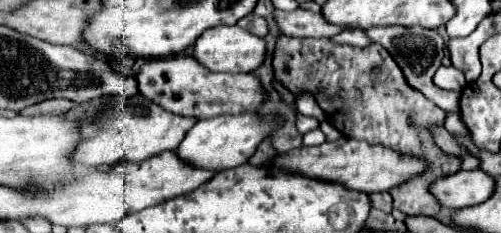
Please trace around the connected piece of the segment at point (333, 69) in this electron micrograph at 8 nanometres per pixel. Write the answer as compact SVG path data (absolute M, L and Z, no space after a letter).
M277 36L273 52L275 78L281 80L295 96L311 92L325 118L347 138L365 140L369 144L381 144L399 154L415 154L429 162L429 168L391 188L393 208L407 216L435 216L441 206L435 198L427 198L429 178L455 174L461 168L461 158L445 154L433 140L431 126L443 126L447 112L435 106L425 94L411 88L381 44L367 48L355 48L347 44L335 44L331 38L289 38Z

